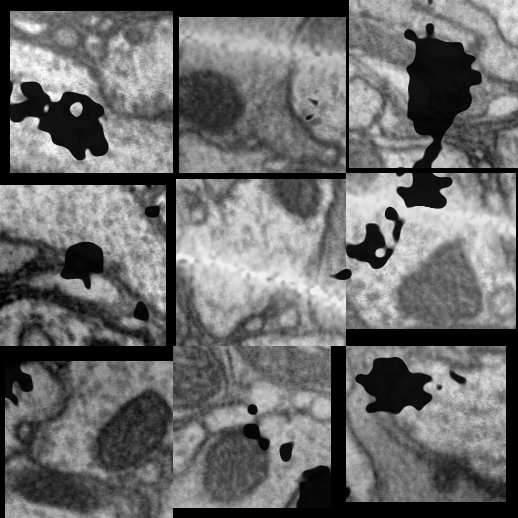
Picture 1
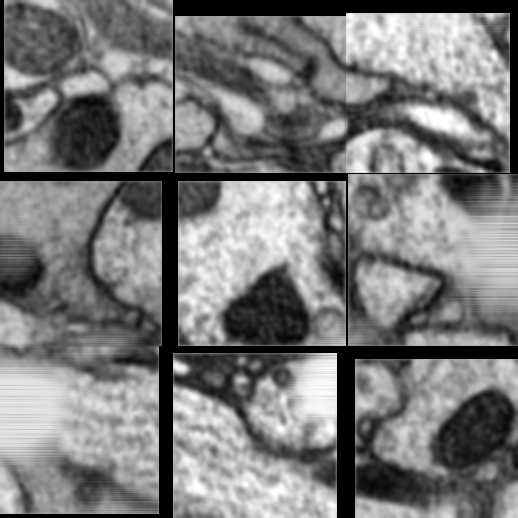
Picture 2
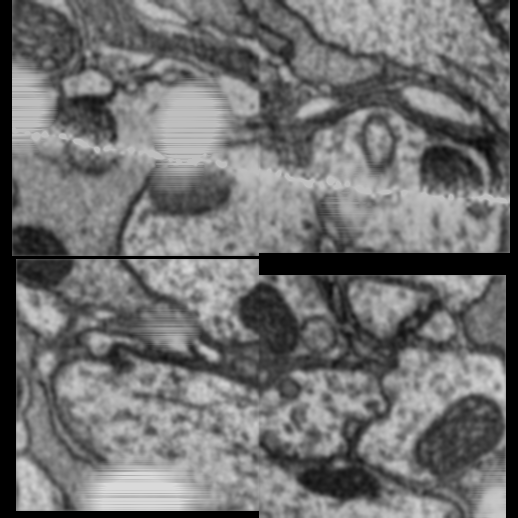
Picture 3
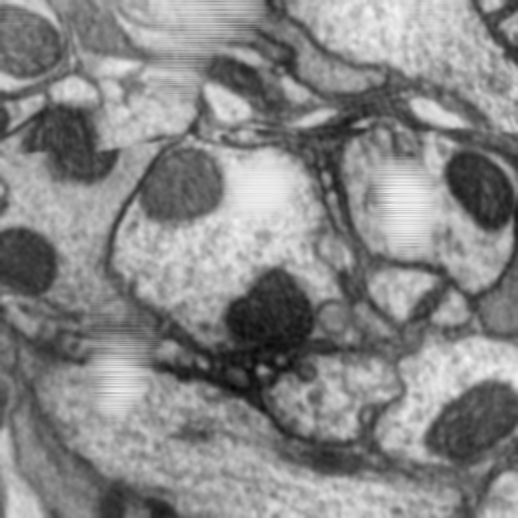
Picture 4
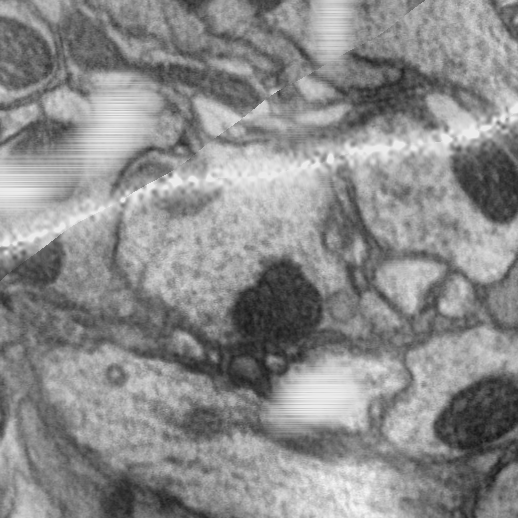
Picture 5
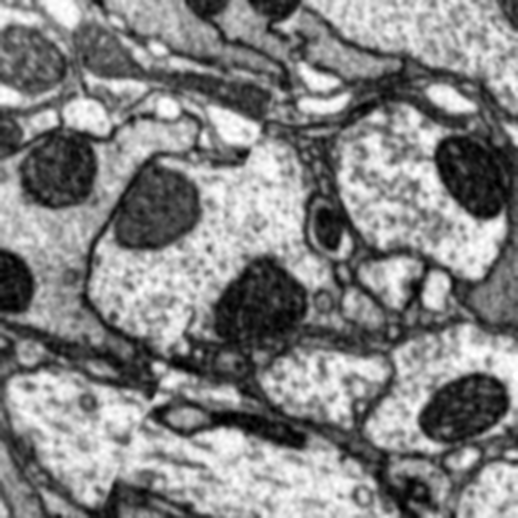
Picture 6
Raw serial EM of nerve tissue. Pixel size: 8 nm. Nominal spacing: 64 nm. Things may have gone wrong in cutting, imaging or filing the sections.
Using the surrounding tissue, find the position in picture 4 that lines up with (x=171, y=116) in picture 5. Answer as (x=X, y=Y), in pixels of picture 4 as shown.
(x=180, y=105)

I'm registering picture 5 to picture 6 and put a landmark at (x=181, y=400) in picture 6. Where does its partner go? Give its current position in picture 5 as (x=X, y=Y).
(x=196, y=406)

